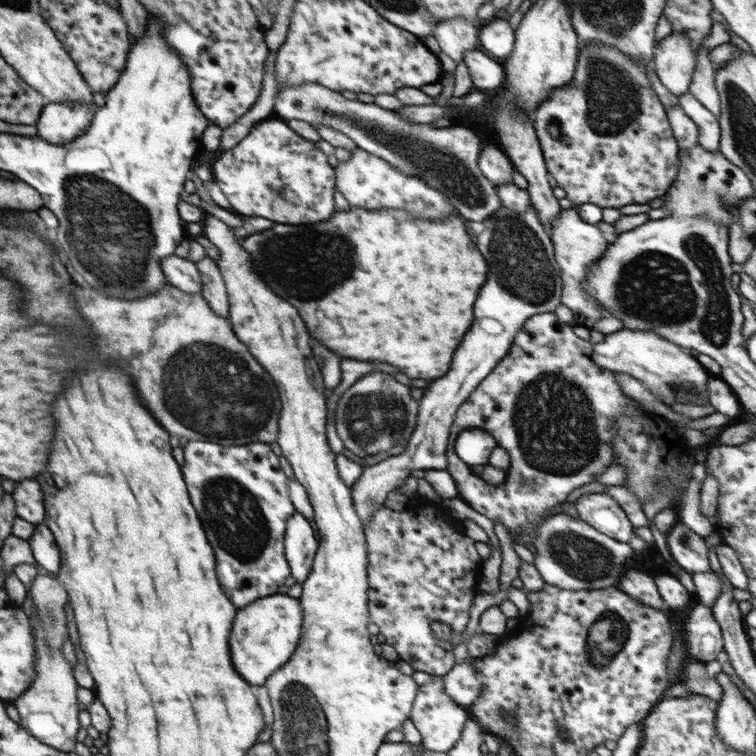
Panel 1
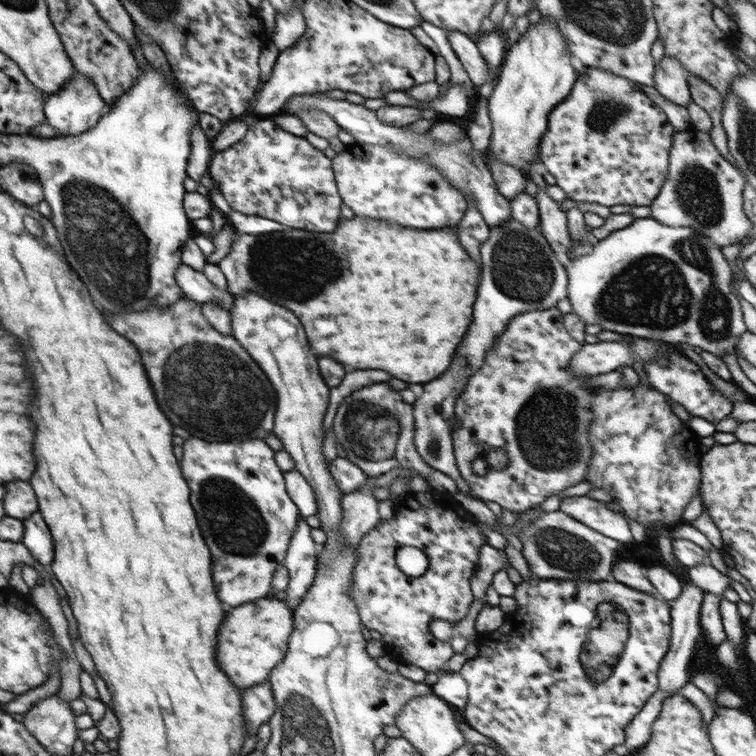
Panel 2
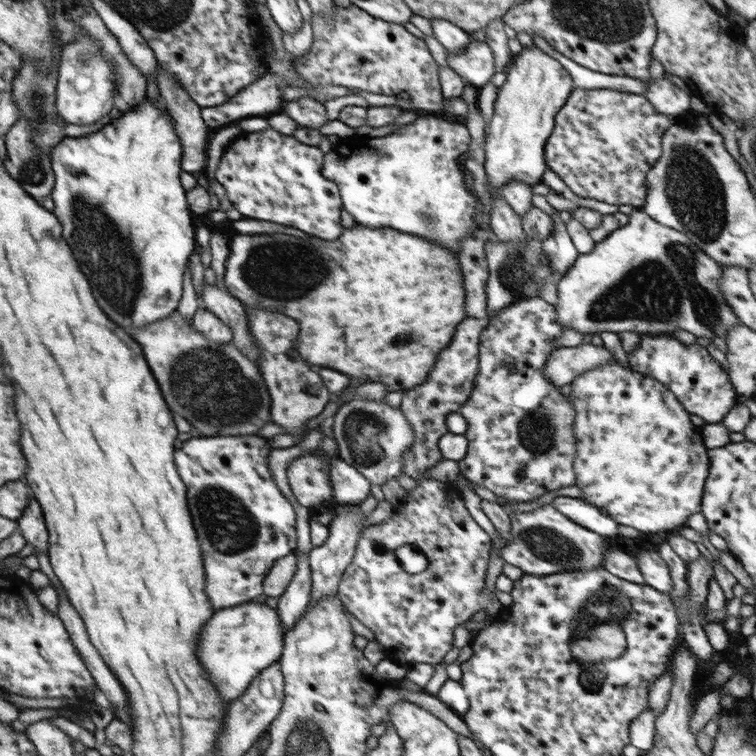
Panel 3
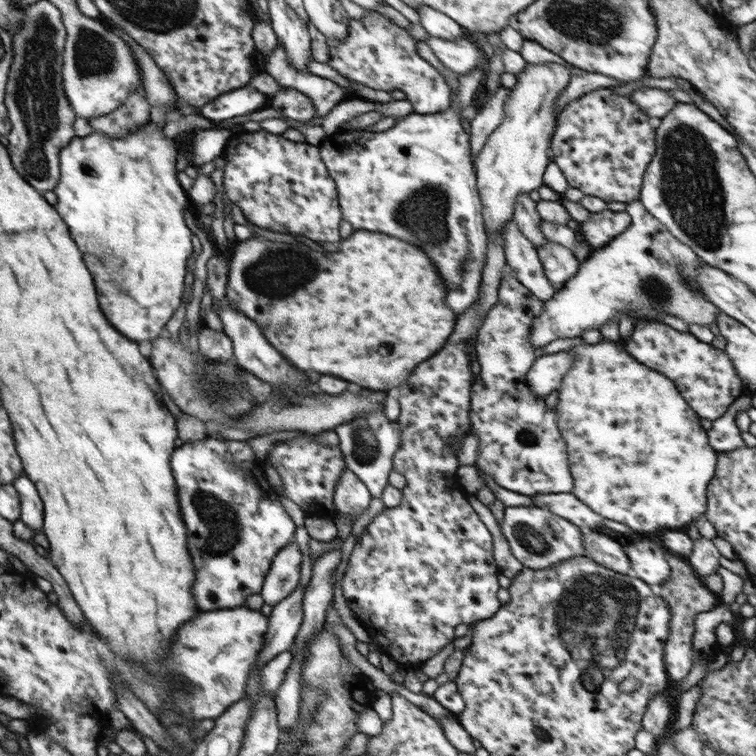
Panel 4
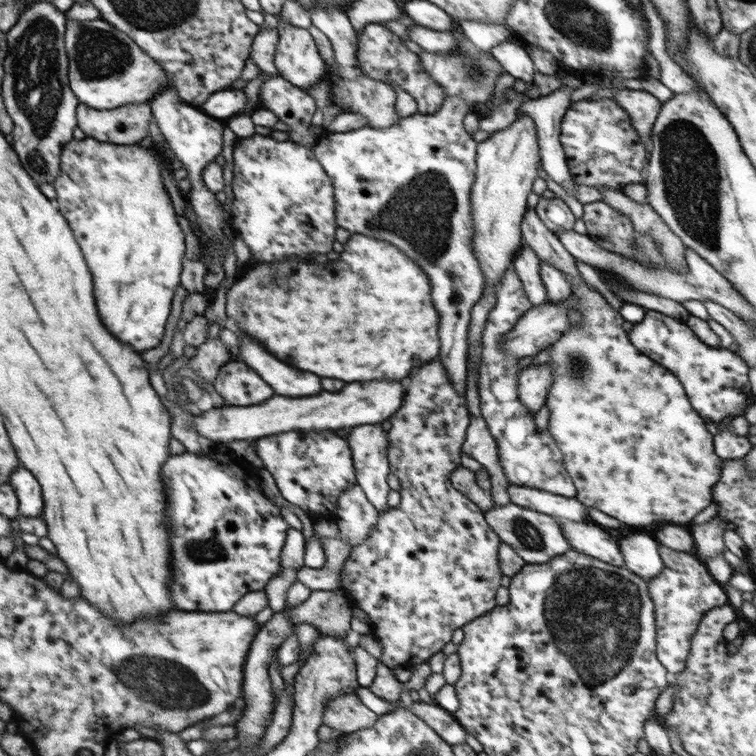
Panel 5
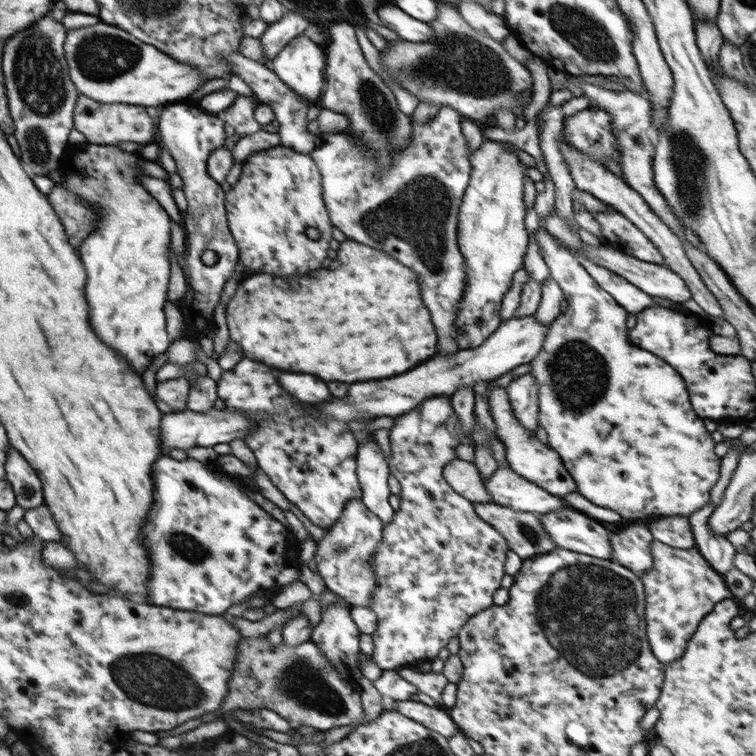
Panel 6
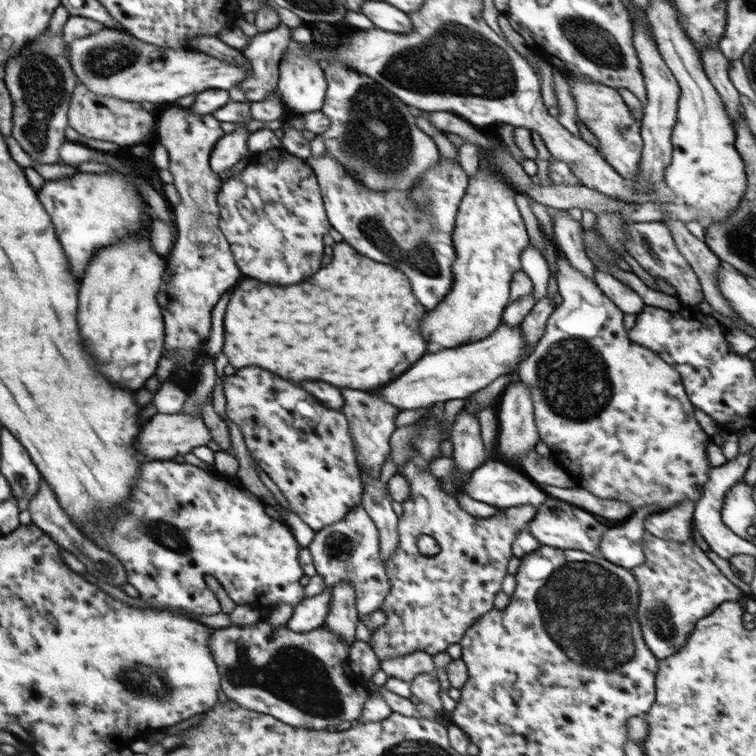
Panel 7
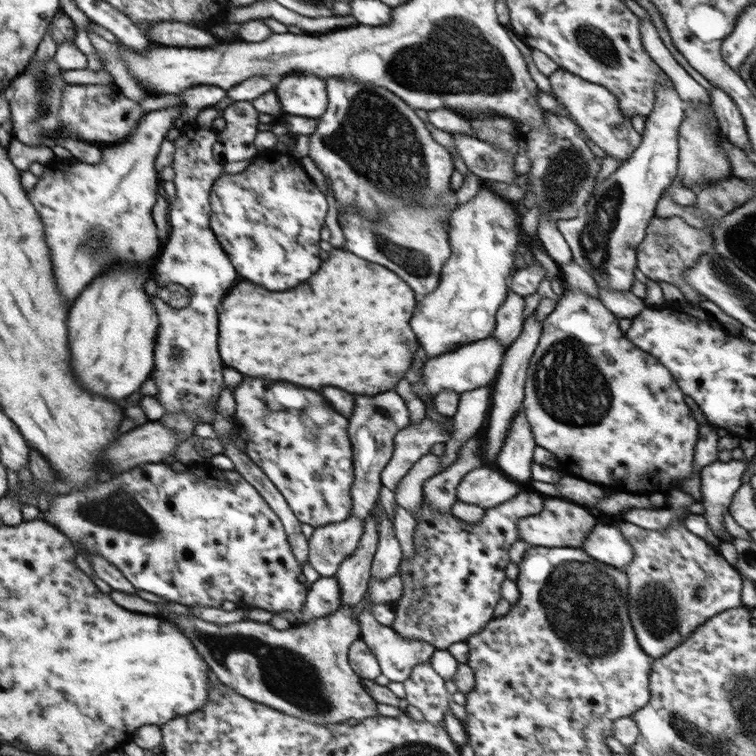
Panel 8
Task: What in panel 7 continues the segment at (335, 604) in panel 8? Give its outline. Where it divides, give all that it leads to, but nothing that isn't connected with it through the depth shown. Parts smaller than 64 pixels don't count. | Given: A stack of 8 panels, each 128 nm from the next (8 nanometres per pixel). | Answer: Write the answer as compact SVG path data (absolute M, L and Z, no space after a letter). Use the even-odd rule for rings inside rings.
M331 589L304 597L295 607L287 627L297 633L305 633L325 624L331 605Z

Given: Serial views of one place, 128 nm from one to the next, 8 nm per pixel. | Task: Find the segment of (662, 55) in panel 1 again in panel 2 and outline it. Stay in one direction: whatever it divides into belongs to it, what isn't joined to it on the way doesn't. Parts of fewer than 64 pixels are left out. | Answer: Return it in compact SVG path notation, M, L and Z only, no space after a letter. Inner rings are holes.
M665 54L662 61L655 65L653 88L666 100L687 107L691 101L687 75L687 70L677 58Z

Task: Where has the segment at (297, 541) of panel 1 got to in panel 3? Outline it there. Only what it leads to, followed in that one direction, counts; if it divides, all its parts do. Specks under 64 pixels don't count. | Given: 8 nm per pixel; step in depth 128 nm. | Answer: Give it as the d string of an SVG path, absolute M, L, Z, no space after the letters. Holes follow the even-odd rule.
M297 549L294 554L298 566L296 574L290 581L289 587L279 596L275 609L284 634L303 617L311 602L312 579L308 554L301 554Z

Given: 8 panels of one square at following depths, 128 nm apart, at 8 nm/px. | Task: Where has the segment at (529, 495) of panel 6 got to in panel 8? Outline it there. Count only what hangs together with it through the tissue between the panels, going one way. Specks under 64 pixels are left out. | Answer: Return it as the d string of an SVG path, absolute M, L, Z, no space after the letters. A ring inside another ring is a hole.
M485 464L465 474L461 483L456 487L456 494L457 500L489 509L509 501L510 498L520 494L522 491L528 491L528 488L527 485L522 485L510 480L496 466Z

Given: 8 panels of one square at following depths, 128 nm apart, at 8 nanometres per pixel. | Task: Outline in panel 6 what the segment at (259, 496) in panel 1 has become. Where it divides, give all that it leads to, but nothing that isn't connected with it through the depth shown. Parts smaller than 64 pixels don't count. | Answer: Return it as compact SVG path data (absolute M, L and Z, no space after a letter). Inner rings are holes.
M167 453L157 458L153 464L153 505L146 518L146 526L142 526L143 538L145 538L145 548L150 555L150 574L147 582L146 602L156 604L156 606L168 606L168 608L178 608L178 610L194 611L202 614L220 614L226 615L226 610L230 606L240 604L245 600L250 600L258 592L267 592L268 595L277 594L285 586L299 580L300 571L298 563L298 551L293 541L290 530L274 519L266 510L258 505L254 498L250 498L250 488L246 490L247 482L243 481L243 476L227 473L220 468L208 469L208 464L199 460L187 458L184 461L178 461Z

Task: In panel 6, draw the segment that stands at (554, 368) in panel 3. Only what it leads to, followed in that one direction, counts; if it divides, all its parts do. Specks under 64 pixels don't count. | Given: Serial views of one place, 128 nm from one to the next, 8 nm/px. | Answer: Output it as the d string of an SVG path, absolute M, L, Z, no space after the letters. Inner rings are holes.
M529 372L521 374L505 388L514 417L530 434L535 434L540 418L538 404L538 383Z

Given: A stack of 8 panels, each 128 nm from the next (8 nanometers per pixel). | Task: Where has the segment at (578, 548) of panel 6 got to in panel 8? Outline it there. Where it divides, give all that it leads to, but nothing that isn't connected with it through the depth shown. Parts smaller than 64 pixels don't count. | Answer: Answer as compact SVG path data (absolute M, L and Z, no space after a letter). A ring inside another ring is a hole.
M544 498L544 506L539 514L521 518L517 522L519 540L527 542L534 548L578 547L589 536L589 532L599 523L596 517L588 512L588 507L571 503L564 498Z

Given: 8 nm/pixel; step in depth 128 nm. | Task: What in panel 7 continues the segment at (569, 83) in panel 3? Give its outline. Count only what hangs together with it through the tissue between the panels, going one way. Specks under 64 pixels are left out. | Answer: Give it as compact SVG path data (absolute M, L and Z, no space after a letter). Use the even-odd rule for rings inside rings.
M482 157L477 173L469 177L455 218L454 286L442 304L427 310L422 318L422 336L426 342L436 342L444 349L458 348L481 341L500 327L502 314L509 304L513 274L521 269L520 255L530 240L514 201L517 193L487 158Z

